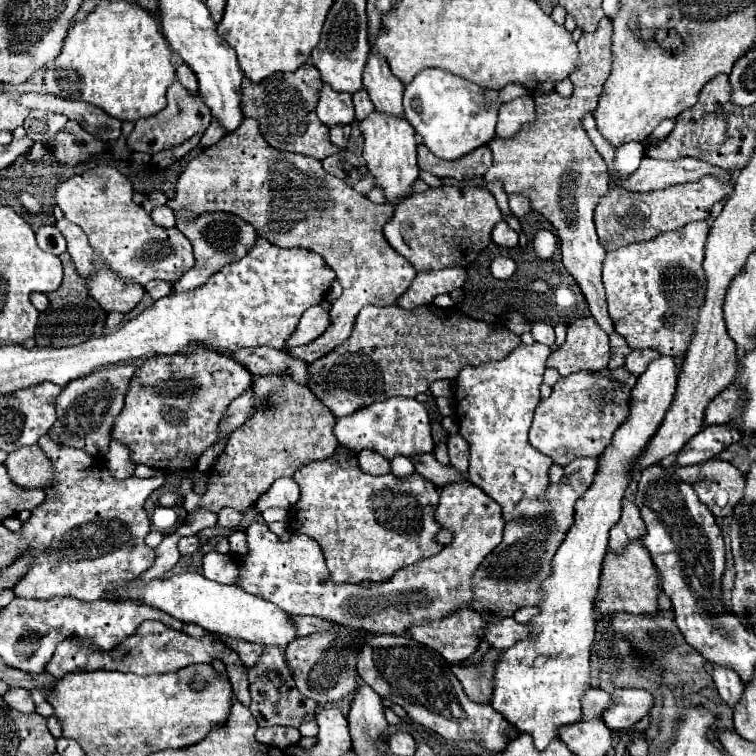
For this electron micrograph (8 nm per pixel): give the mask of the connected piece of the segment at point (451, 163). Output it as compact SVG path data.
M424 144L418 146L418 168L428 170L438 178L472 178L472 176L484 176L488 166L492 162L492 154L488 146L480 146L474 152L458 158L458 160L442 160L436 158Z

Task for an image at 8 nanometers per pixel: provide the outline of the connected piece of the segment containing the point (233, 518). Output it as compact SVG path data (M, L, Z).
M222 508L222 512L218 514L218 526L228 526L234 528L240 524L240 520L244 518L244 512L234 510L234 508Z

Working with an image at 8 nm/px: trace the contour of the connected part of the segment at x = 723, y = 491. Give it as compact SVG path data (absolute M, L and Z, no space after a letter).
M710 458L700 466L700 480L692 484L700 502L718 516L730 516L730 510L742 498L744 474L726 460Z

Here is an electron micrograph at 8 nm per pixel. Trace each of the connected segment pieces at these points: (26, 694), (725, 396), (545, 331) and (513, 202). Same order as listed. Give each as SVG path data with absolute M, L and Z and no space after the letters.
M10 688L6 694L4 694L4 700L10 708L18 710L18 712L34 712L36 706L34 706L34 700L32 700L32 692L26 690L26 688Z
M734 386L722 390L722 392L706 406L704 424L706 424L706 426L726 424L726 418L730 418L730 410L734 410L734 402L738 402L738 390L734 390Z
M532 322L532 336L536 342L542 342L546 346L554 344L554 328L546 322Z
M510 194L510 196L508 196L508 202L510 202L510 210L514 212L516 218L522 218L524 214L528 214L528 212L532 210L528 198L522 196L522 194Z

